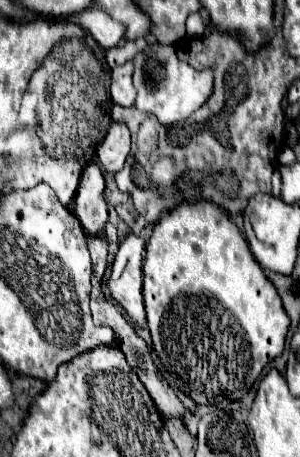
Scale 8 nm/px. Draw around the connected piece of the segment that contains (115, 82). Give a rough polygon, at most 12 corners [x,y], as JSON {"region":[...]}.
{"region":[[133,61],[111,71],[111,97],[133,107]]}

